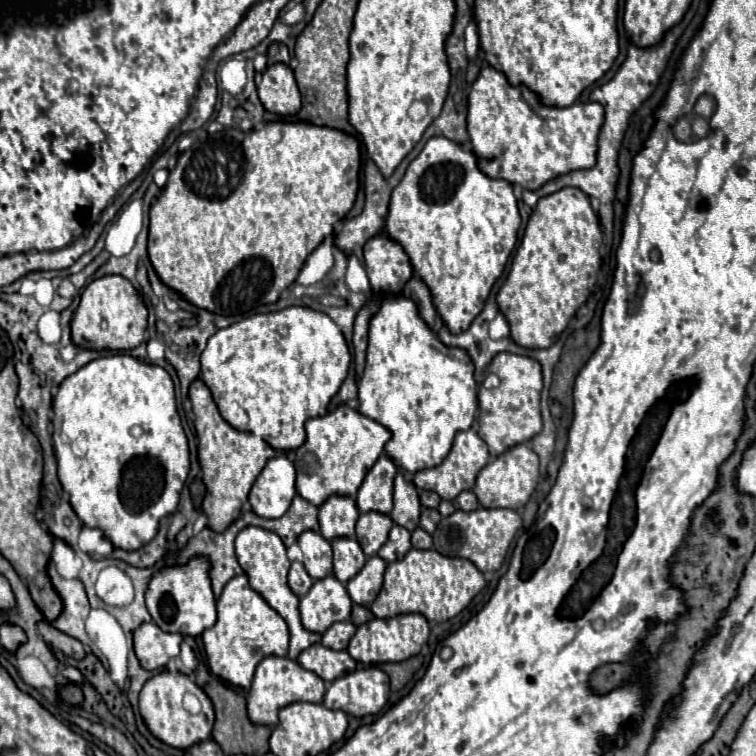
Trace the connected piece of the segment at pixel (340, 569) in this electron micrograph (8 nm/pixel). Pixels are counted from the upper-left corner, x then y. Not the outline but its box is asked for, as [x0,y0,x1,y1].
[333,539,365,583]

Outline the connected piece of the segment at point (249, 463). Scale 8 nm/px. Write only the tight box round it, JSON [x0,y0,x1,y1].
[189,379,277,533]

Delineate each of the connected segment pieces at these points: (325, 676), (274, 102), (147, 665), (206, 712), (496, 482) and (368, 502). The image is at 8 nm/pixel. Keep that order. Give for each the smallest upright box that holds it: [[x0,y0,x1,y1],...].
[[297,643,355,683],[257,63,301,117],[133,623,179,671],[139,671,215,749],[473,445,539,511],[357,455,397,515]]

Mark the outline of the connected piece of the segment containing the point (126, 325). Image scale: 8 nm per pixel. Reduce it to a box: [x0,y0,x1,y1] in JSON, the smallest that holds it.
[71,275,147,351]

